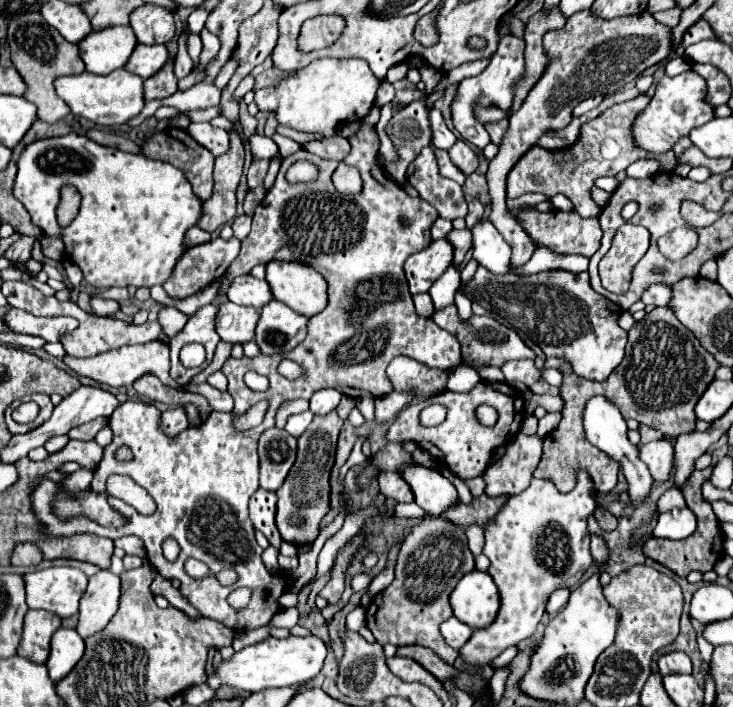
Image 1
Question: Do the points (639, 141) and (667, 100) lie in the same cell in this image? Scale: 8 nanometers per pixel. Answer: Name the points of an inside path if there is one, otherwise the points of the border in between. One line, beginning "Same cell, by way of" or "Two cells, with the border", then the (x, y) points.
Same cell, by way of (650, 135)

